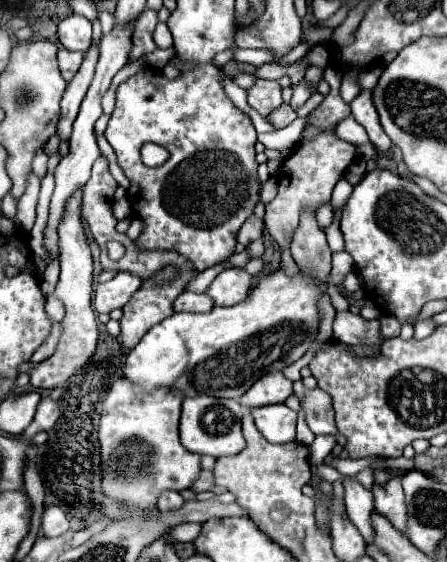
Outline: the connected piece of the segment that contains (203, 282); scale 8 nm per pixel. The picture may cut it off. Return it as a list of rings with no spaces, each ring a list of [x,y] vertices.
[[[223,261],[223,263],[219,263],[219,265],[213,265],[213,267],[201,271],[201,273],[199,273],[191,283],[189,283],[189,291],[205,293],[205,291],[209,289],[209,285],[211,285],[211,279],[215,279],[223,269],[229,269],[229,267],[231,267],[231,263]]]

